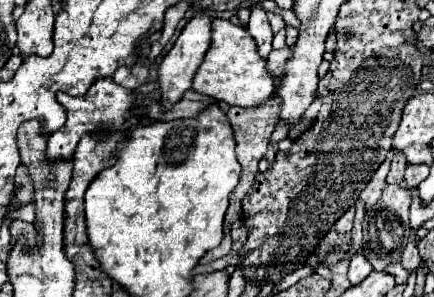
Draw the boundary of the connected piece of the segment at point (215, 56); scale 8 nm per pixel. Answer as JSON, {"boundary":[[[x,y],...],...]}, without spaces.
{"boundary":[[[230,20],[212,22],[212,44],[206,52],[202,66],[194,76],[192,90],[212,96],[220,102],[240,108],[260,108],[276,90],[276,76],[266,68],[266,60],[260,58],[258,46],[244,26],[234,26]]]}

